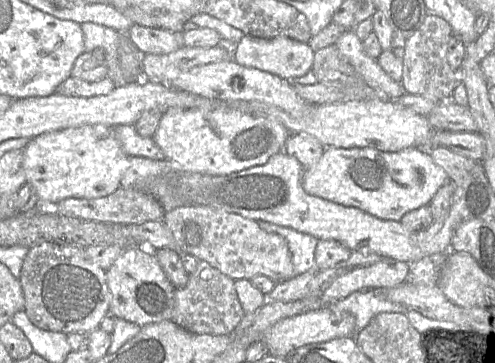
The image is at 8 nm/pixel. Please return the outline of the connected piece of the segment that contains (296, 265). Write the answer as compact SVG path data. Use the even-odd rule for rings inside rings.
M258 221L258 224L264 231L279 234L286 240L291 254L294 276L315 268L315 249L319 242L316 237L265 221Z

